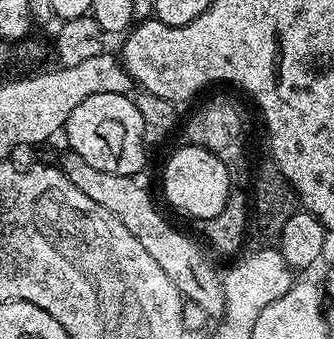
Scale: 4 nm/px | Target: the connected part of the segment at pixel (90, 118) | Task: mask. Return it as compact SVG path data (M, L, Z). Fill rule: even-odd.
M93 94L76 106L65 125L66 147L81 154L89 166L109 174L138 177L147 160L148 149L143 143L141 114L134 99L127 94Z

